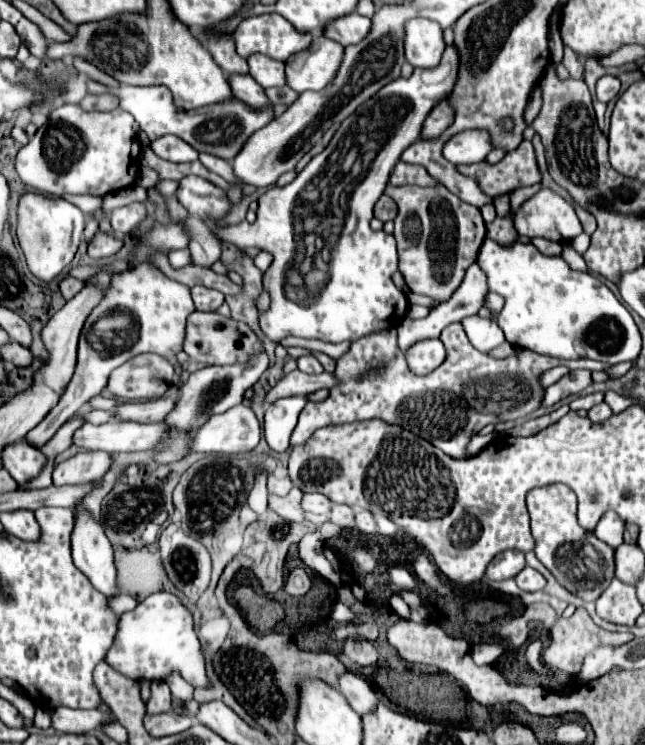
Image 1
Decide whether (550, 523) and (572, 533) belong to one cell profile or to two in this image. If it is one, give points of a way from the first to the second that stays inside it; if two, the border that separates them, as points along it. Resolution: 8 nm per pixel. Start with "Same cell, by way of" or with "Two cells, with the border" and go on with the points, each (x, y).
Same cell, by way of (561, 527)

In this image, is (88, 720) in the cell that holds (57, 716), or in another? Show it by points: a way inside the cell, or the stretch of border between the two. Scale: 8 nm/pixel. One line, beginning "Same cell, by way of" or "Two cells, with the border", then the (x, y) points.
Same cell, by way of (72, 716)

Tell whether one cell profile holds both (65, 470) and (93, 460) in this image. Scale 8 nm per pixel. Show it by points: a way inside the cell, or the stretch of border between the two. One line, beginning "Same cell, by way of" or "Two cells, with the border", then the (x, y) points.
Same cell, by way of (79, 461)

